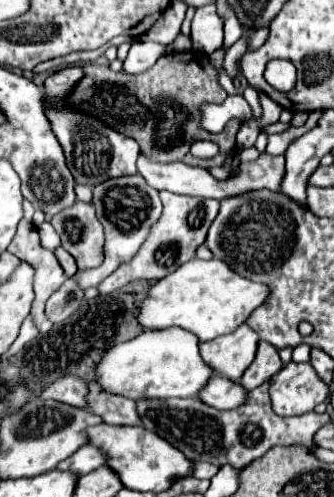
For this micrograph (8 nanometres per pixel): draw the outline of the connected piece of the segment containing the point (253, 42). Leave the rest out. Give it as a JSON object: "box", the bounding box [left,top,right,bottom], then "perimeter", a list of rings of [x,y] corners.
{"box":[247,28,269,52],"perimeter":[[[259,28],[255,34],[251,34],[251,36],[247,38],[247,52],[255,52],[255,50],[259,50],[259,48],[267,42],[267,38],[269,38],[269,30]]]}

